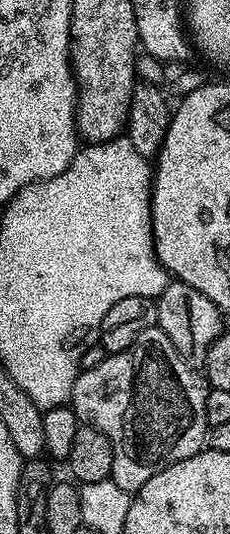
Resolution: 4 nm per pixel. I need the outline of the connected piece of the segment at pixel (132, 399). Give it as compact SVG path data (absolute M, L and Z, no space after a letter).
M159 326L145 329L129 349L112 351L102 356L100 363L84 366L71 390L69 405L75 411L80 424L96 427L113 445L113 469L110 479L121 489L137 492L149 477L161 473L177 461L185 461L204 450L209 435L205 417L205 397L209 390L204 376L194 366L185 362L181 353L173 349L173 341L165 337Z

